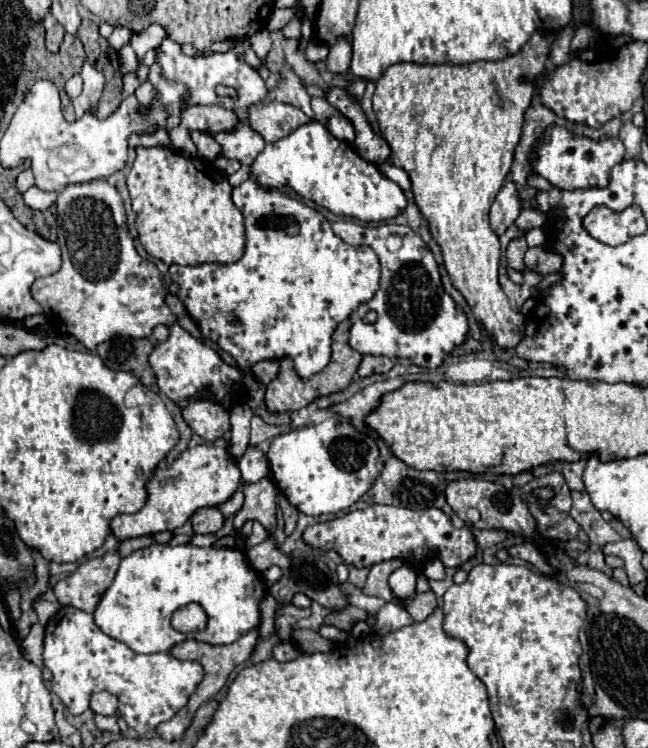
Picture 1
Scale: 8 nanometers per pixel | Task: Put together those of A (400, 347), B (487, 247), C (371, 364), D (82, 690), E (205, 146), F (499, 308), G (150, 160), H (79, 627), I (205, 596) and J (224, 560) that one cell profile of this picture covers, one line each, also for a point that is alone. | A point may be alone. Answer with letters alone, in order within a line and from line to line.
A
B F
C
D H
E
G
I J

